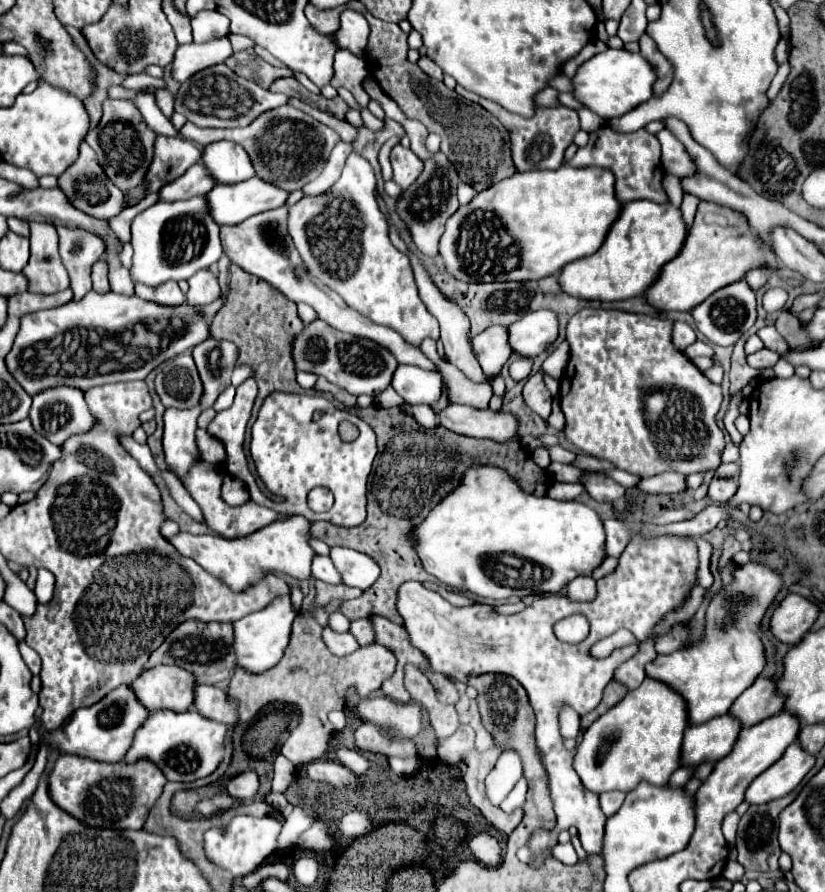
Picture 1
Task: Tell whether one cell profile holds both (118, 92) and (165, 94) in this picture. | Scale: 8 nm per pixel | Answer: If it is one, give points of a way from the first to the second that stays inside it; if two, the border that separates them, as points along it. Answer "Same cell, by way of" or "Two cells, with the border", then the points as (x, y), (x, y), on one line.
Two cells, with the border (149, 89), (155, 95), (157, 105), (163, 112), (163, 115), (170, 119)

